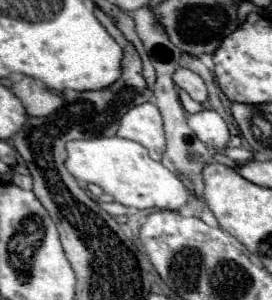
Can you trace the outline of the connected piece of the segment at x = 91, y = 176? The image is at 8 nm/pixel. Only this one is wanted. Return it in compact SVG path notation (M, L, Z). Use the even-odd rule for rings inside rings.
M100 136L92 140L68 142L66 150L66 168L76 180L98 184L106 194L110 194L116 202L124 206L132 206L138 210L180 210L190 198L190 192L180 182L180 178L176 178L176 174L172 174L162 162L152 160L148 156L148 150L138 142L120 136Z

